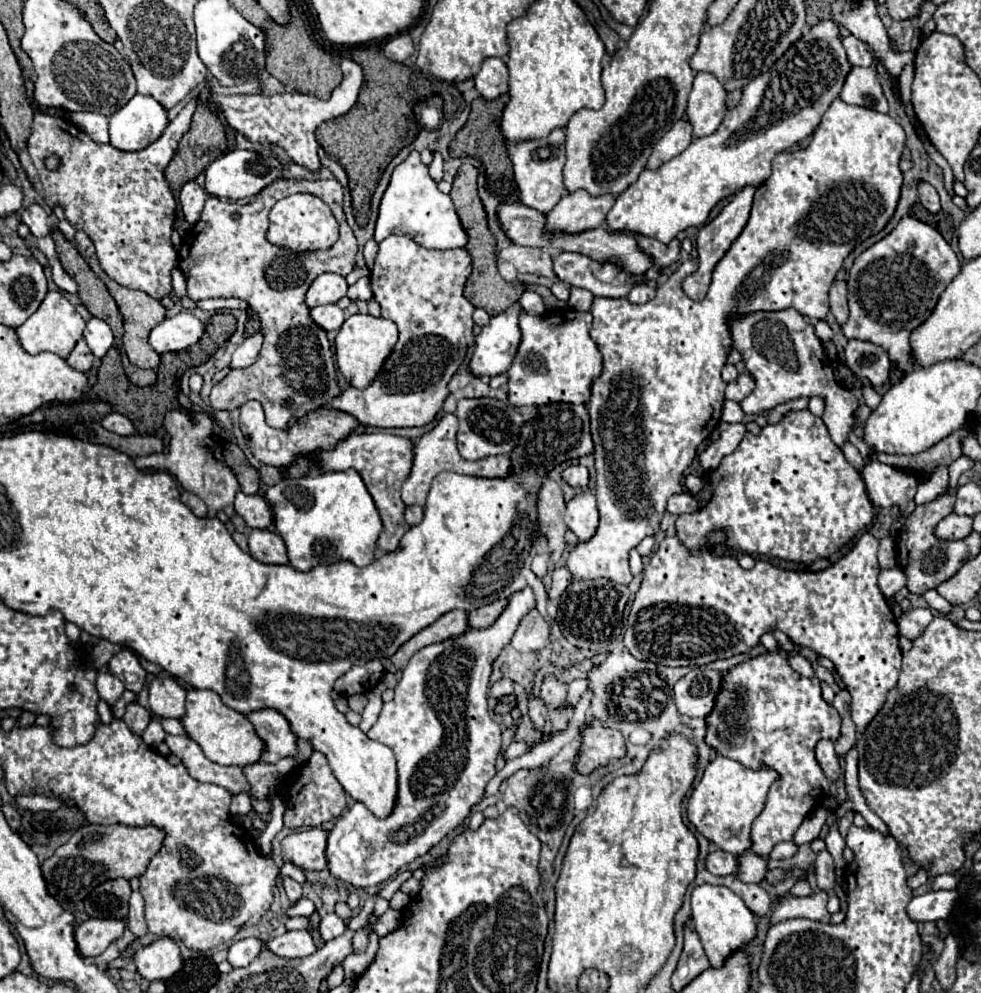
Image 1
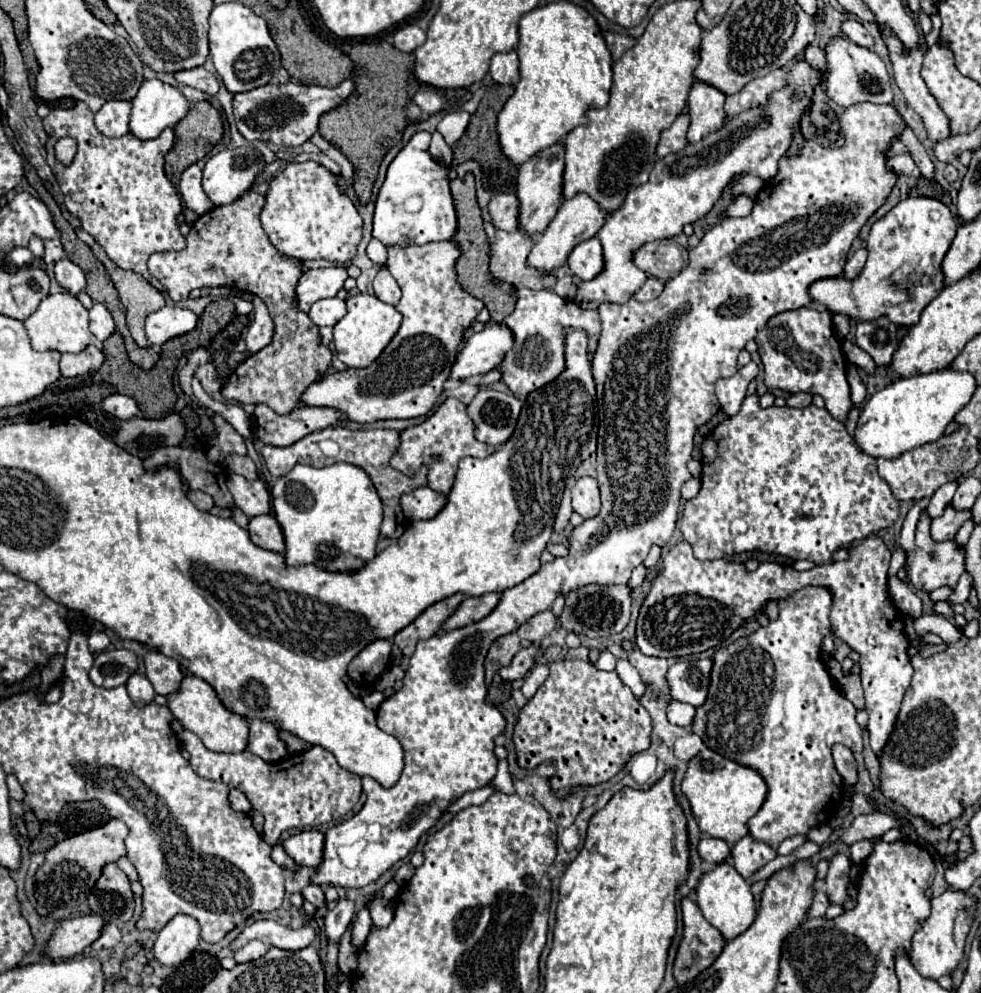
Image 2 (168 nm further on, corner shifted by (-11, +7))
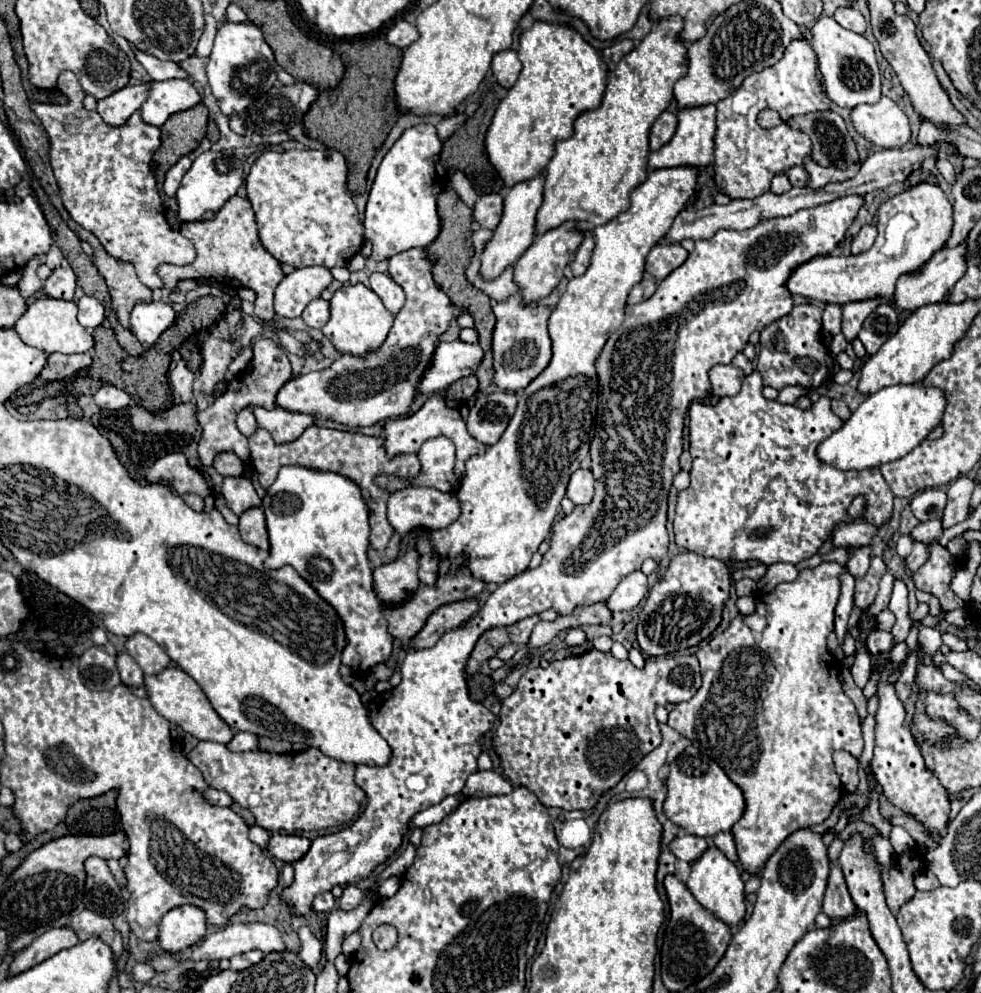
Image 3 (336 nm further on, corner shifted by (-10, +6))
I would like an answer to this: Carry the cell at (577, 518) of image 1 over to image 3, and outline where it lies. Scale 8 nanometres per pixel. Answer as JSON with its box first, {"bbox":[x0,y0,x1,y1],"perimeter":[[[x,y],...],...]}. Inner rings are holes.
{"bbox":[567,470,595,504],"perimeter":[[[575,470],[571,474],[571,480],[567,484],[567,496],[573,500],[573,504],[589,504],[593,498],[593,484],[595,478],[591,470]]]}

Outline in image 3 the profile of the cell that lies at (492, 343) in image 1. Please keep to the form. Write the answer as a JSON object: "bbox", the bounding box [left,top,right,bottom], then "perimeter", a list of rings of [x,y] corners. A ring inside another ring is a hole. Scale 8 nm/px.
{"bbox":[417,340,483,394],"perimeter":[[[461,340],[439,342],[435,346],[431,364],[417,384],[417,394],[441,392],[447,388],[447,384],[453,384],[463,376],[475,374],[481,358],[483,350],[479,344],[467,344]]]}

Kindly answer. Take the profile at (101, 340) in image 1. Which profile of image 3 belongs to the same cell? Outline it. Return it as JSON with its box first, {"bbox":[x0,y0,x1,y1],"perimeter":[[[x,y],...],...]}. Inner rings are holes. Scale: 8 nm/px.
{"bbox":[77,296,105,330],"perimeter":[[[81,296],[77,300],[77,308],[79,308],[77,318],[79,318],[79,324],[83,328],[93,330],[93,328],[97,328],[97,326],[103,324],[105,314],[103,314],[103,306],[101,306],[99,300],[95,300],[91,296]]]}

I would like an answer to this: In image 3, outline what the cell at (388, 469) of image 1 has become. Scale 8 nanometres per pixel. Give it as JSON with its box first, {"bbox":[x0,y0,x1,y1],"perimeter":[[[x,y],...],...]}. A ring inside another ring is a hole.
{"bbox":[249,426,419,550],"perimeter":[[[309,426],[305,432],[289,442],[289,444],[275,444],[271,434],[265,428],[255,428],[255,432],[249,436],[249,450],[251,450],[251,462],[253,468],[259,476],[259,484],[267,490],[283,466],[303,466],[303,468],[313,468],[321,472],[335,472],[341,474],[349,480],[353,480],[363,494],[363,500],[367,502],[369,508],[369,524],[371,524],[371,546],[375,550],[383,550],[393,534],[393,528],[387,520],[387,498],[391,496],[387,490],[379,488],[373,484],[373,478],[377,474],[395,474],[401,478],[411,478],[419,474],[419,458],[415,454],[405,454],[405,456],[395,456],[389,458],[385,452],[383,438],[373,438],[373,436],[363,436],[357,432],[341,432],[341,430],[329,430],[329,428],[319,428],[319,426]]]}

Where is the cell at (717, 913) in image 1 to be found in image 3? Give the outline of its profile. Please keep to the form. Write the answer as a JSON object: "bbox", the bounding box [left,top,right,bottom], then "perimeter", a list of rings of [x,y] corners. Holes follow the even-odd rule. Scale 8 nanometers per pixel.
{"bbox":[687,846,745,926],"perimeter":[[[709,846],[697,860],[691,862],[691,874],[687,878],[687,888],[691,894],[725,924],[735,926],[745,916],[745,892],[743,892],[741,870],[715,846]]]}

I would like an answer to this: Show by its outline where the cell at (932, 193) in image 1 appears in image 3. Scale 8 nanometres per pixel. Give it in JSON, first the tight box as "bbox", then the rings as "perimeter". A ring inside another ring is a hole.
{"bbox":[851,96,911,148],"perimeter":[[[881,96],[877,104],[855,106],[851,124],[867,142],[879,148],[901,148],[911,138],[905,112],[887,96]]]}

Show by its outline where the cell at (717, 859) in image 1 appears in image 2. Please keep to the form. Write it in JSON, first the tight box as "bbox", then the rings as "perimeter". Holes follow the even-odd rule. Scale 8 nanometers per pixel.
{"bbox":[698,837,732,865],"perimeter":[[[702,837],[700,845],[698,845],[698,853],[700,853],[700,857],[702,857],[706,863],[710,863],[710,865],[720,865],[720,863],[724,863],[724,861],[730,857],[732,847],[730,847],[726,841],[722,841],[722,839]]]}

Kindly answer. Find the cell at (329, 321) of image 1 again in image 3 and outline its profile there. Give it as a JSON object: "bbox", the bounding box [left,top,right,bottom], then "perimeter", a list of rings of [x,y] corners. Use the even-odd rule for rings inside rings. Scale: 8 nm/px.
{"bbox":[301,298,329,328],"perimeter":[[[323,298],[311,300],[301,314],[303,322],[311,328],[323,328],[323,324],[327,322],[327,316],[329,316],[329,304]]]}

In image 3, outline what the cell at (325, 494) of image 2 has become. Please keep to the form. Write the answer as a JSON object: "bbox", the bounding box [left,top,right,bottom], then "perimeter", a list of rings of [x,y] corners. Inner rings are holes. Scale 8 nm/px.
{"bbox":[263,466,393,674],"perimeter":[[[283,466],[279,470],[277,480],[269,486],[263,498],[263,510],[267,518],[269,530],[269,558],[263,562],[265,568],[283,568],[293,566],[299,576],[327,602],[335,608],[337,616],[343,622],[347,644],[343,648],[341,662],[349,666],[355,674],[367,674],[367,670],[375,664],[387,662],[391,656],[393,636],[387,632],[387,620],[381,614],[381,600],[373,590],[373,570],[367,558],[369,548],[369,516],[367,504],[363,504],[363,496],[359,496],[359,488],[351,484],[345,476],[335,472],[317,472],[299,466]]]}

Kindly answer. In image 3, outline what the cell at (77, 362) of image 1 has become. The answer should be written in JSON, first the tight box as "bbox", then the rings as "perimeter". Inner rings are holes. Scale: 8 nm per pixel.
{"bbox":[41,354,91,380],"perimeter":[[[49,354],[47,356],[47,364],[41,370],[41,378],[43,380],[61,380],[67,378],[71,374],[75,374],[81,368],[87,368],[91,364],[91,356],[89,354]]]}

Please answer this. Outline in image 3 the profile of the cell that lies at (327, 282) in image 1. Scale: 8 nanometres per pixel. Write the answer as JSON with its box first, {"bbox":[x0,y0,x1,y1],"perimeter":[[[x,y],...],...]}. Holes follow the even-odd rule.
{"bbox":[275,266,333,318],"perimeter":[[[323,266],[293,270],[279,282],[275,290],[275,312],[285,318],[301,316],[305,306],[319,298],[331,282],[333,276]]]}

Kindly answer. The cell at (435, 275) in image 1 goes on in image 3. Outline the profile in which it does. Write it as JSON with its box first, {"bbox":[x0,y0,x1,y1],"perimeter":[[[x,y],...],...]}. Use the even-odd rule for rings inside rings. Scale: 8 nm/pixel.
{"bbox":[275,248,465,428],"perimeter":[[[411,248],[395,254],[389,260],[389,274],[405,290],[407,302],[397,314],[385,342],[367,354],[343,354],[325,370],[291,378],[277,392],[275,404],[279,408],[309,416],[325,416],[351,428],[373,426],[375,422],[409,412],[415,398],[415,384],[419,382],[419,376],[423,376],[423,368],[431,362],[431,352],[435,350],[439,334],[443,334],[451,320],[465,310],[455,308],[449,296],[435,288],[431,264],[423,260],[423,248]]]}

